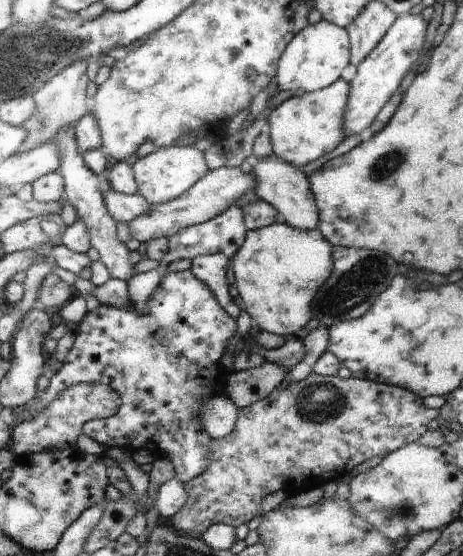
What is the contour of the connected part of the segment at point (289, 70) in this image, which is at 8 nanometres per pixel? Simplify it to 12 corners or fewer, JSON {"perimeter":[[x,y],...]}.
{"perimeter":[[321,20],[285,50],[277,87],[331,87],[352,57],[346,28]]}

